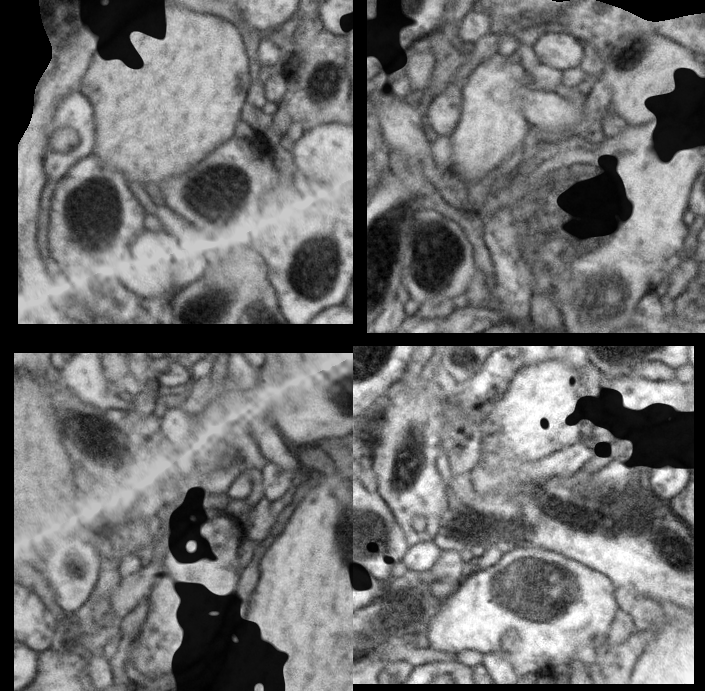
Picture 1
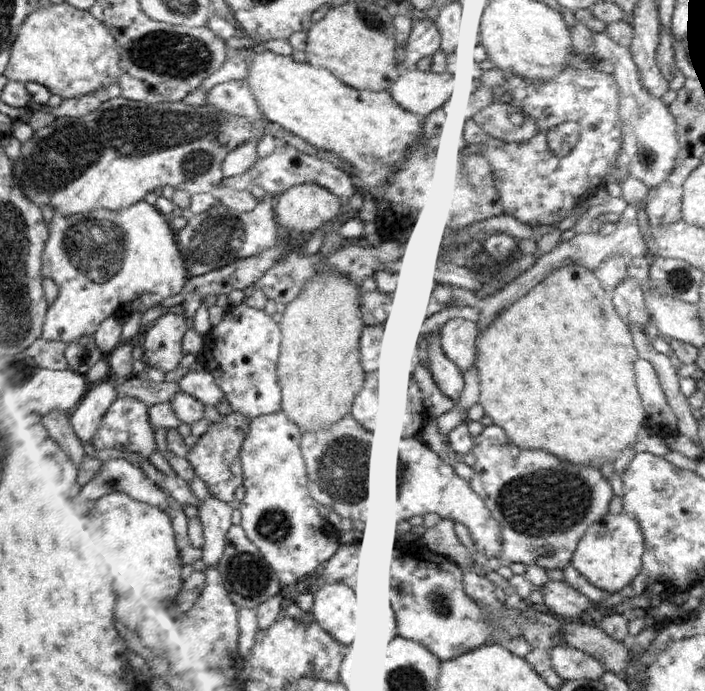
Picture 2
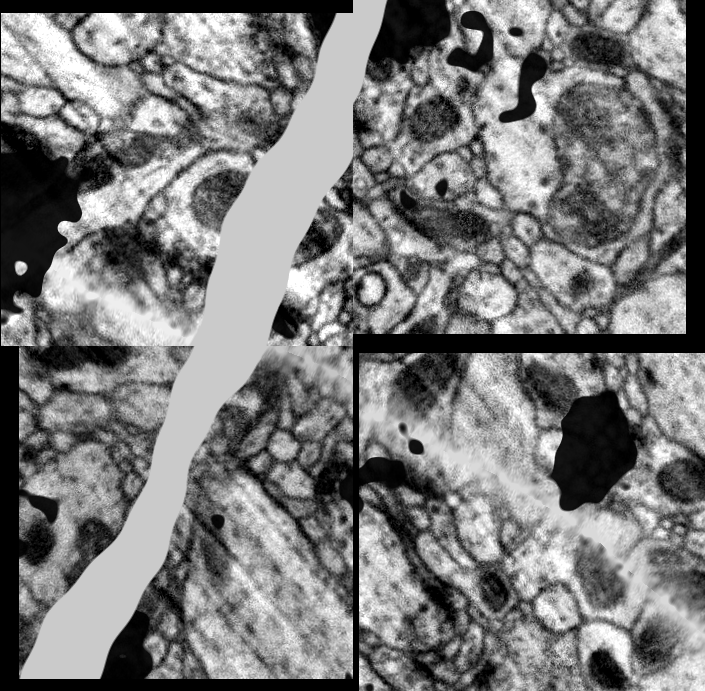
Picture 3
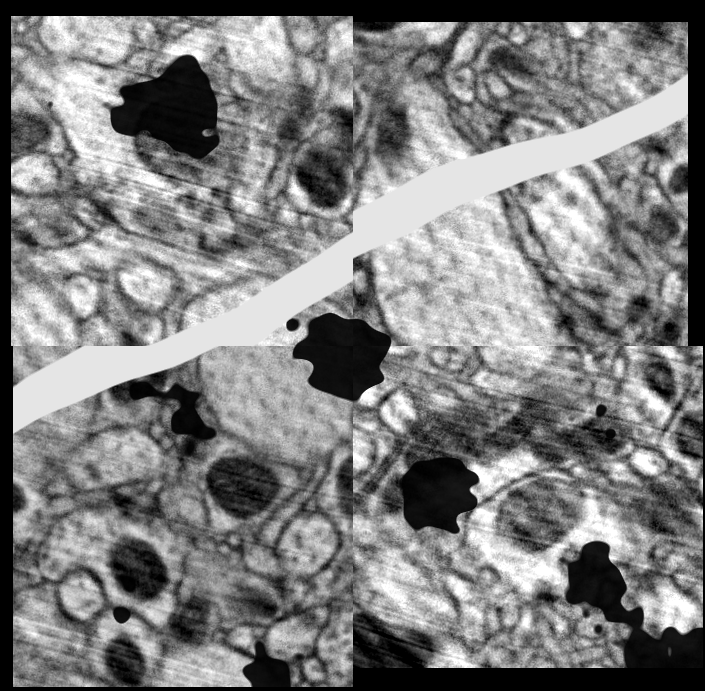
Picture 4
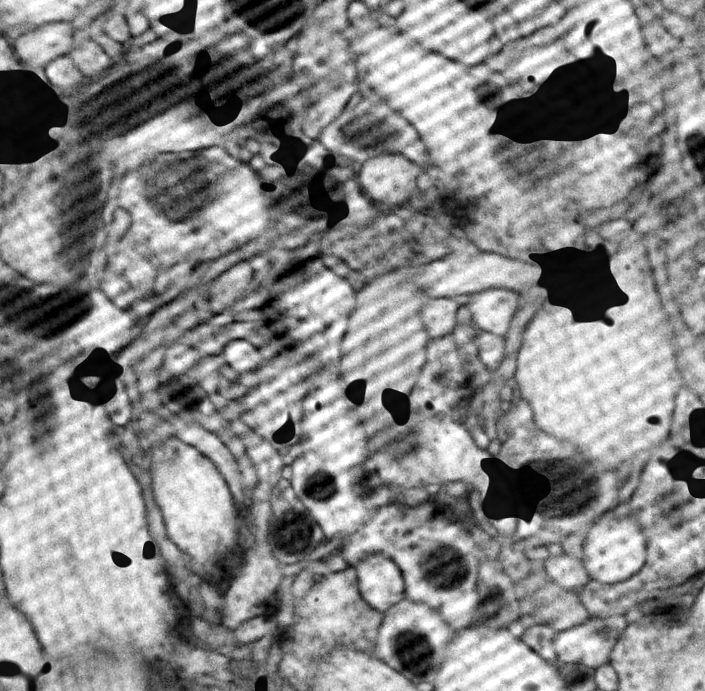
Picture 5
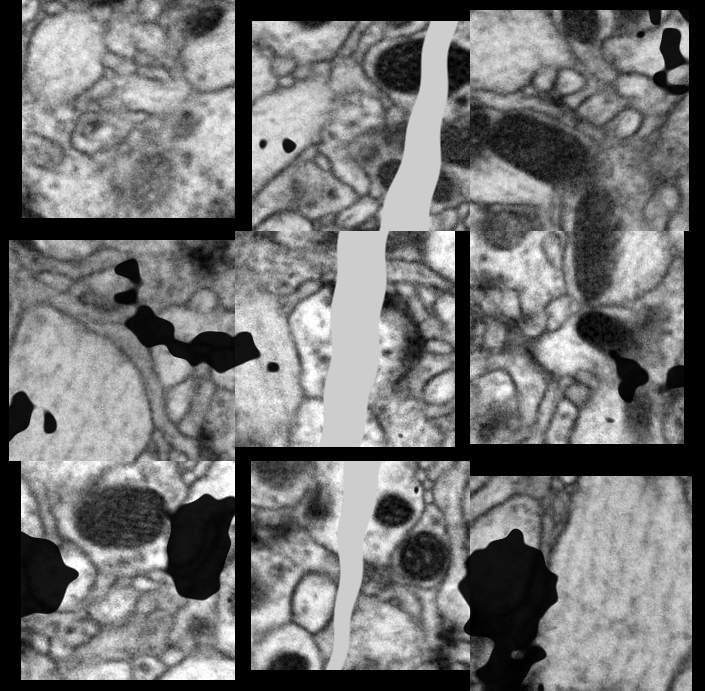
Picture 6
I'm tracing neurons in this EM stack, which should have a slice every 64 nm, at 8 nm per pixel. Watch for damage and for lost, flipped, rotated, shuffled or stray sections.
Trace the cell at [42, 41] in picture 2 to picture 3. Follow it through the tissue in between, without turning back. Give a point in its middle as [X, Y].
[202, 27]

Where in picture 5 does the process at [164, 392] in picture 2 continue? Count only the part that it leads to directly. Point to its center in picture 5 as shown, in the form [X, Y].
[205, 343]

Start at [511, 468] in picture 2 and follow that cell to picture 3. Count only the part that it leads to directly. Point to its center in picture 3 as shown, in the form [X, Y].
[657, 472]

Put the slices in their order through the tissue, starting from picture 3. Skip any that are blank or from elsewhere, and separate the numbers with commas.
3, 1, 4, 5, 6, 2

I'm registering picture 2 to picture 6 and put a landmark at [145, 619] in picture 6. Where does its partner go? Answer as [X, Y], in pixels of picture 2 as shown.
[536, 609]

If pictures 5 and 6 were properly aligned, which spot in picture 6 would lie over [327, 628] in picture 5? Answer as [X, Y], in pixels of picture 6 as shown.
[384, 652]

